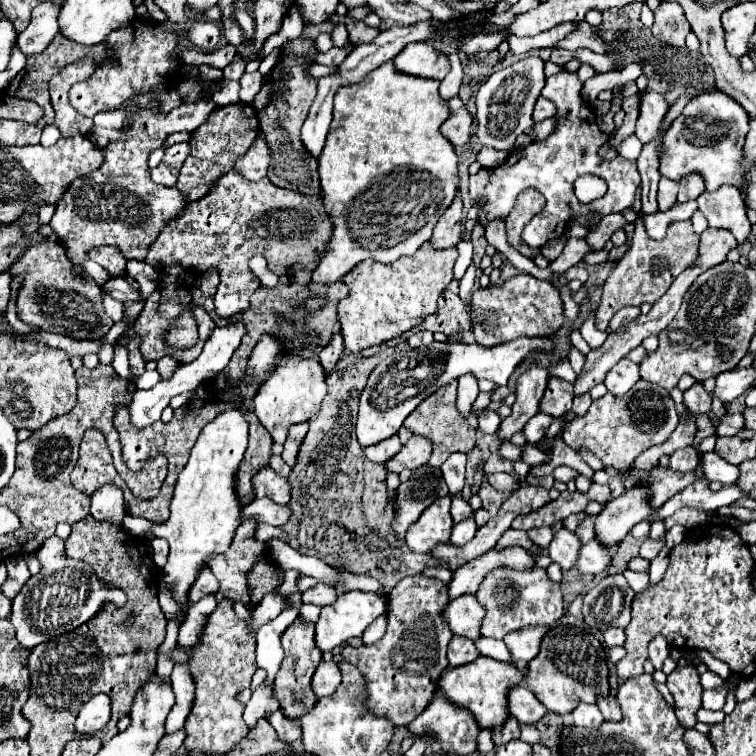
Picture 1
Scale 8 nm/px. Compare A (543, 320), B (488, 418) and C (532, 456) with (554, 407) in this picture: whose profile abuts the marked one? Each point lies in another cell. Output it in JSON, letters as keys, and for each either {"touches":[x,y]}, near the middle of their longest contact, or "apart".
{"A":"apart","B":"apart","C":"apart"}

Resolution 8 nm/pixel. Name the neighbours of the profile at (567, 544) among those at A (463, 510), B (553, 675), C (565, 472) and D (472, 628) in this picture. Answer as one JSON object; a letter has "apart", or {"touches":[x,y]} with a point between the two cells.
{"A":"apart","B":"apart","C":"apart","D":"apart"}

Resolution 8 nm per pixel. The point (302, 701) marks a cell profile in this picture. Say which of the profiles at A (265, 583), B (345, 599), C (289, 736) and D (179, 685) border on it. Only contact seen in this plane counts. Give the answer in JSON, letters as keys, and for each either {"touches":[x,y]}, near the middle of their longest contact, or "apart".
{"A":"apart","B":{"touches":[315,639]},"C":{"touches":[286,716]},"D":"apart"}

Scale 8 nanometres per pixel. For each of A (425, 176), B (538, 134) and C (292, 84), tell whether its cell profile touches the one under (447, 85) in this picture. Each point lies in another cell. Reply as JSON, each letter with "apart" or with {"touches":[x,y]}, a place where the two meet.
{"A":{"touches":[440,93]},"B":"apart","C":"apart"}

